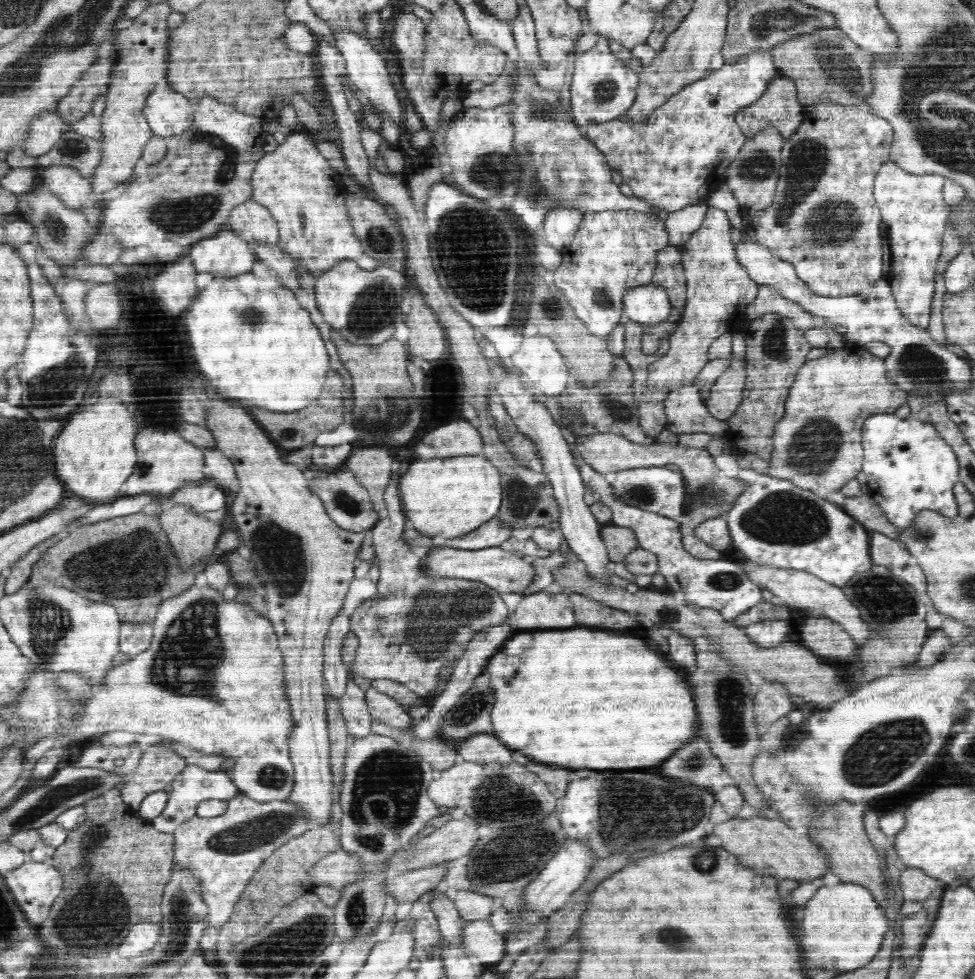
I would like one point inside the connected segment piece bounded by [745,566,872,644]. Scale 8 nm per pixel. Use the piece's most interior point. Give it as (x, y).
(801, 589)

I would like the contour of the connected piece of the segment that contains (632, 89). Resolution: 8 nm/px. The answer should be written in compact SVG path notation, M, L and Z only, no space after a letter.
M600 37L594 47L576 58L576 70L570 84L574 120L586 129L594 122L618 119L618 116L627 113L637 95L637 74L610 50L608 39Z

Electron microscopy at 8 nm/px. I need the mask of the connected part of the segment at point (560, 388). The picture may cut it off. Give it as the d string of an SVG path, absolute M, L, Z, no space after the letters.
M532 336L520 340L522 344L511 356L510 362L530 382L536 395L562 395L570 385L571 375L554 342L546 336Z

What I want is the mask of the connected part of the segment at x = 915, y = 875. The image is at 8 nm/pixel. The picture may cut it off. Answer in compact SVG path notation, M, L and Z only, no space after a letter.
M901 867L900 890L904 900L924 901L941 883L920 868Z

